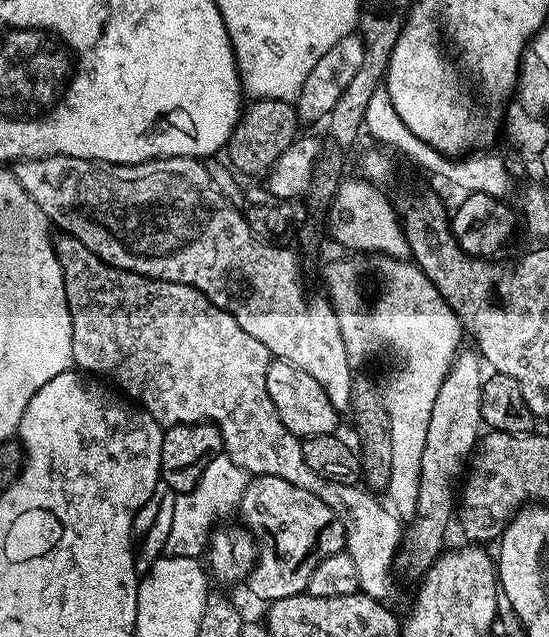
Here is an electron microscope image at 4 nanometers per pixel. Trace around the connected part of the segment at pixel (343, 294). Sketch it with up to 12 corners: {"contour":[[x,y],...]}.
{"contour":[[345,257],[328,291],[349,360],[397,351],[386,503],[418,509],[434,401],[462,324],[415,262],[377,258],[373,307]]}

